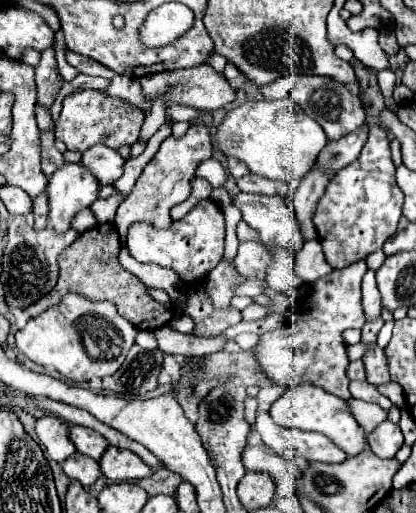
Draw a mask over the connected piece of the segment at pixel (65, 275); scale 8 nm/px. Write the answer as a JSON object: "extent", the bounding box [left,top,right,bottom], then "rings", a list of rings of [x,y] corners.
{"extent":[26,224,172,330],"rings":[[[96,224],[96,228],[82,232],[76,238],[76,242],[72,246],[68,246],[58,258],[60,278],[58,278],[58,284],[54,286],[54,290],[50,294],[46,294],[44,298],[40,298],[30,308],[26,308],[26,312],[30,316],[38,316],[38,314],[46,312],[48,308],[58,306],[58,302],[64,298],[64,294],[76,292],[88,300],[114,302],[118,312],[140,330],[156,330],[156,328],[164,326],[166,322],[170,322],[172,320],[170,306],[166,308],[166,306],[154,302],[148,294],[148,288],[144,284],[140,284],[140,280],[136,280],[136,276],[132,276],[128,270],[120,268],[120,262],[116,260],[118,252],[120,252],[120,238],[112,224]]]}

